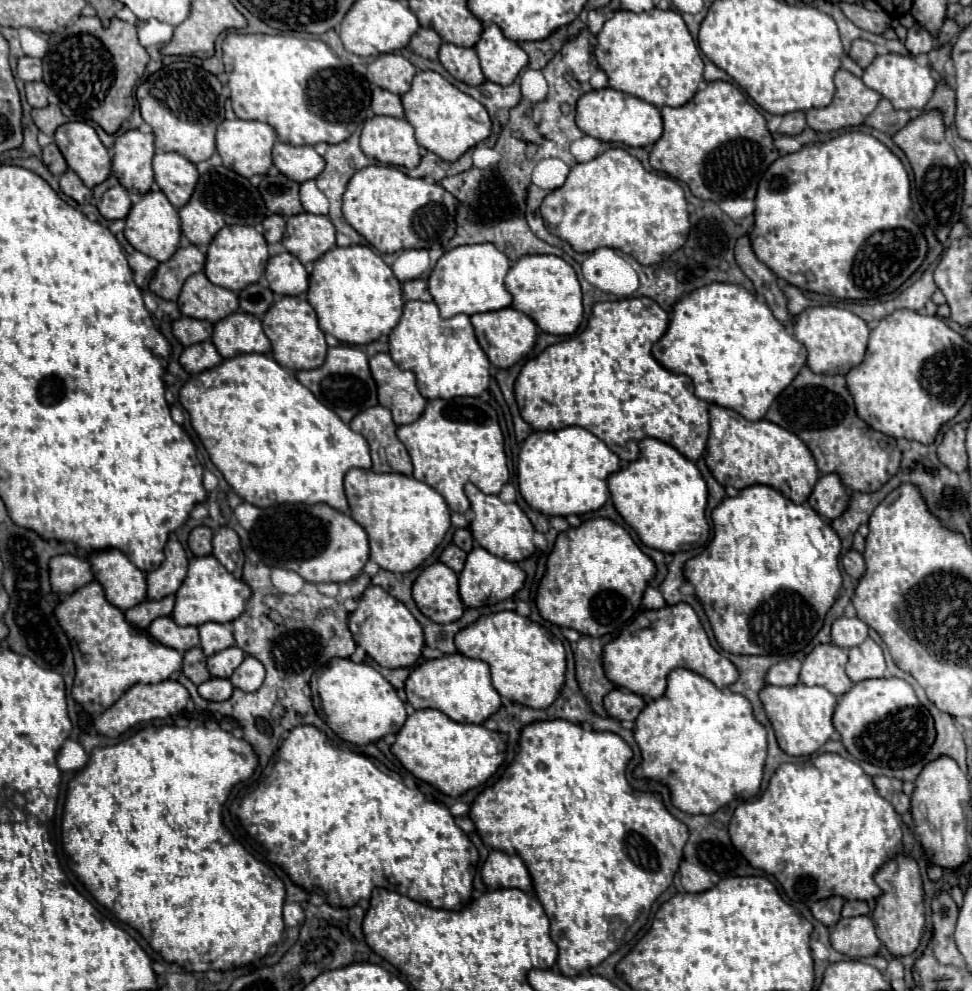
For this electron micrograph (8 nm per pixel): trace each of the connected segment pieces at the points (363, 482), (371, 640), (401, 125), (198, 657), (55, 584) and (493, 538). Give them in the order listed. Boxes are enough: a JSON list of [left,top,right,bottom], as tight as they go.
[[345,468,451,574],[349,586,425,668],[361,116,421,168],[183,646,211,684],[49,554,93,594],[465,484,535,562]]

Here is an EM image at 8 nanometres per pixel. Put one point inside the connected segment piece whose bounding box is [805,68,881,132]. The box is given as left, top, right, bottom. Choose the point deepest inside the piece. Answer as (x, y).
(853, 102)

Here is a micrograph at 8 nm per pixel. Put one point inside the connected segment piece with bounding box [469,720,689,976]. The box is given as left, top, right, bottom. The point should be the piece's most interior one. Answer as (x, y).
(600, 853)

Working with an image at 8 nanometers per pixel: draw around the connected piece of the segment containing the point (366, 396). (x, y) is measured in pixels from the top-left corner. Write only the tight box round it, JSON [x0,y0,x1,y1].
[295,344,377,424]

